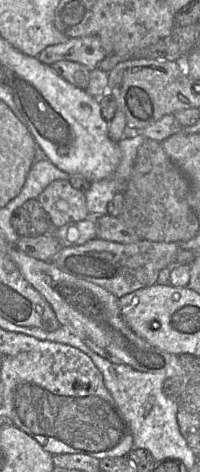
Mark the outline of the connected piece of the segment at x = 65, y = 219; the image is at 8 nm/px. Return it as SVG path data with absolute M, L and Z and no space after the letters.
M68 180L51 182L36 200L49 215L56 229L89 217L85 194L74 188Z

